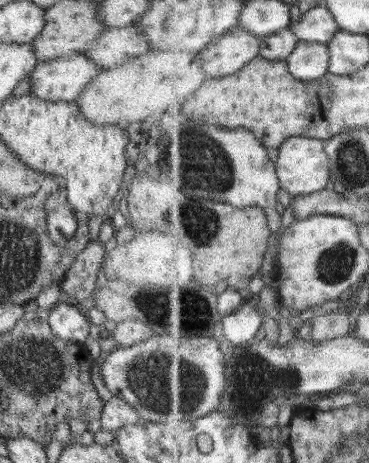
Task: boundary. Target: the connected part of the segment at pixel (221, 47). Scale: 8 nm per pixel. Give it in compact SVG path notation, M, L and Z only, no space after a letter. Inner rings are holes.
M240 24L202 51L204 68L211 77L216 78L238 74L262 55L264 41L264 37Z

